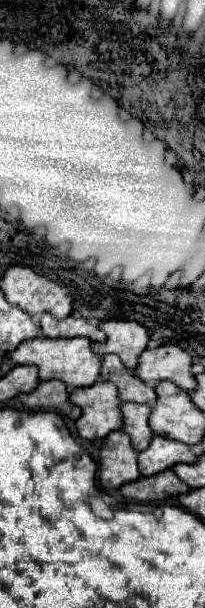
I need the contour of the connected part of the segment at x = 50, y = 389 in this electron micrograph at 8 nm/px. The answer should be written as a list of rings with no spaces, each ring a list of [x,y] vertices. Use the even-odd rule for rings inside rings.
[[[42,381],[38,385],[38,389],[34,389],[32,393],[24,393],[18,395],[18,399],[24,403],[24,407],[28,407],[30,411],[38,409],[54,409],[62,415],[68,415],[70,419],[78,419],[82,415],[82,409],[76,407],[70,401],[70,393],[68,387],[62,381]]]

